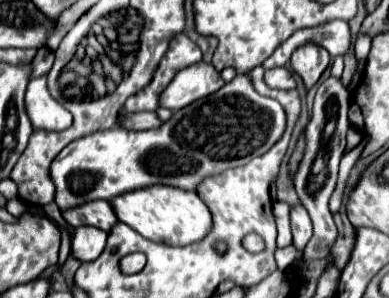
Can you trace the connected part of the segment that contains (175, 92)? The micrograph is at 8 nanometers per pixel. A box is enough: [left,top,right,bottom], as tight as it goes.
[158,61,224,111]

